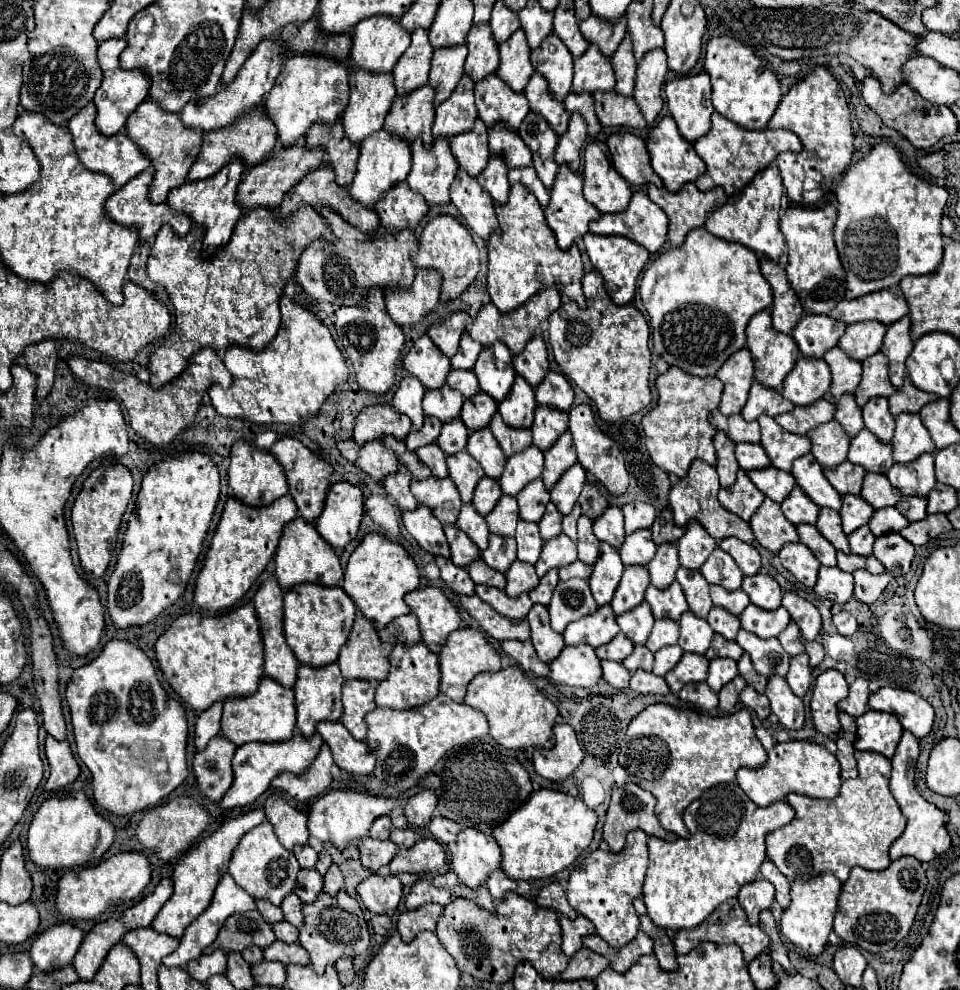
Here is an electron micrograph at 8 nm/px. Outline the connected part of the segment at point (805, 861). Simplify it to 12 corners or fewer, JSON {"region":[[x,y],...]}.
{"region":[[855,752],[833,800],[789,794],[767,836],[789,880],[885,870],[905,816],[891,760]]}

